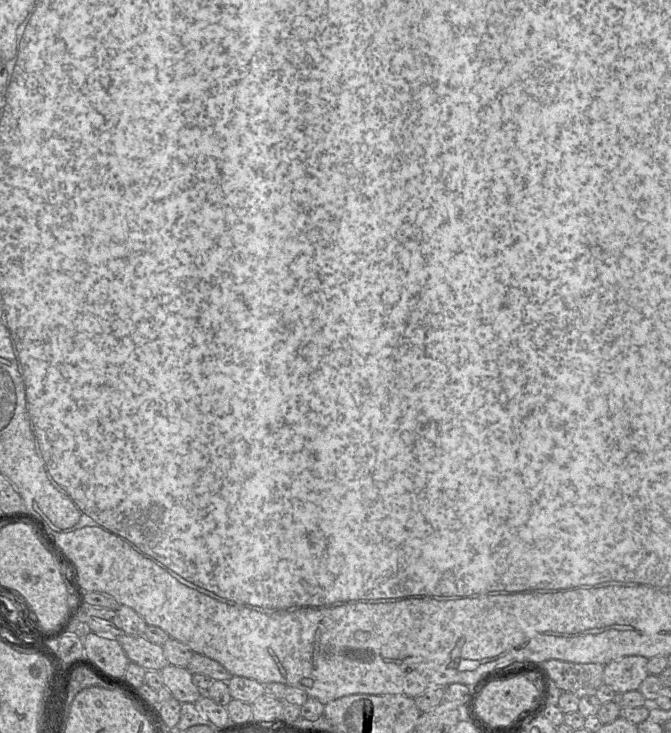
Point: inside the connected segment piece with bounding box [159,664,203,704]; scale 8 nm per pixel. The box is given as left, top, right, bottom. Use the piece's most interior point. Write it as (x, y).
(178, 680)

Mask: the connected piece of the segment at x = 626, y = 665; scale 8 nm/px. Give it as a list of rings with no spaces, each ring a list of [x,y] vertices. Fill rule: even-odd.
[[[628,656],[603,665],[603,684],[616,694],[639,690],[649,675],[647,662],[648,659],[641,656]]]

